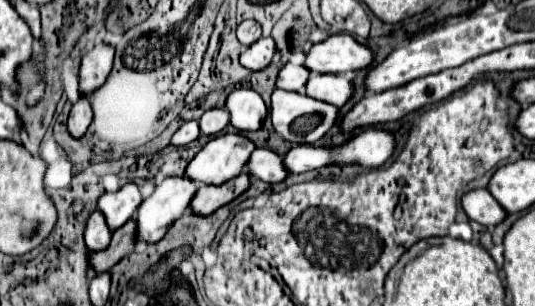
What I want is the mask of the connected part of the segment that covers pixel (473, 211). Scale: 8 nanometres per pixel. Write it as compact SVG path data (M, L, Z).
M474 189L462 195L462 209L470 221L476 221L484 227L498 225L506 211L498 205L498 201L486 189Z

